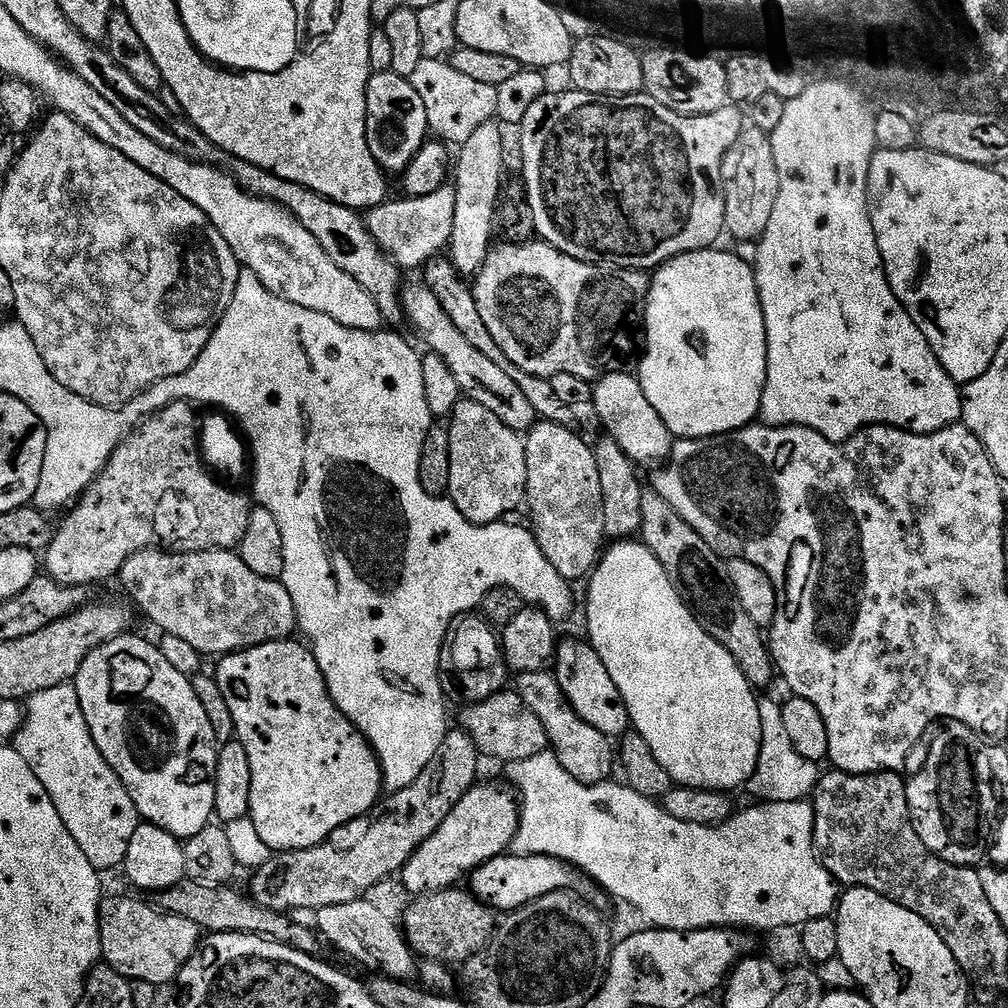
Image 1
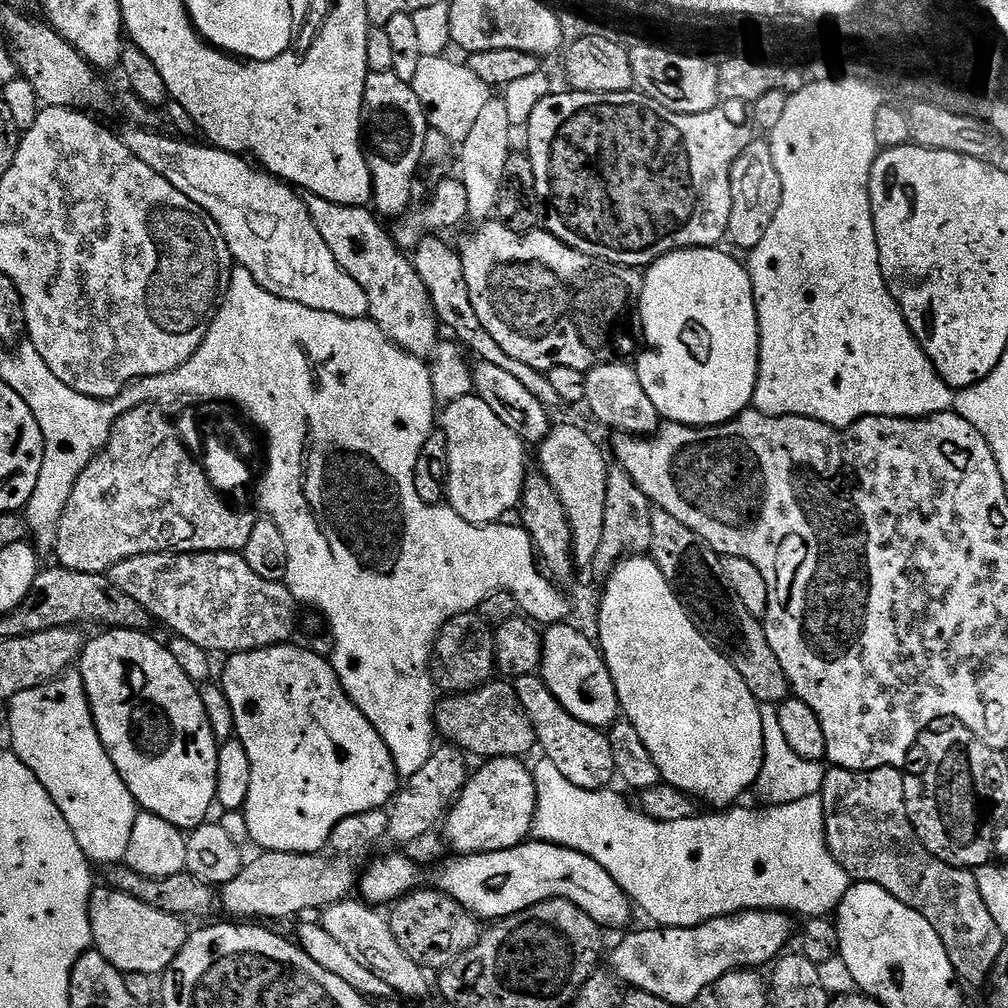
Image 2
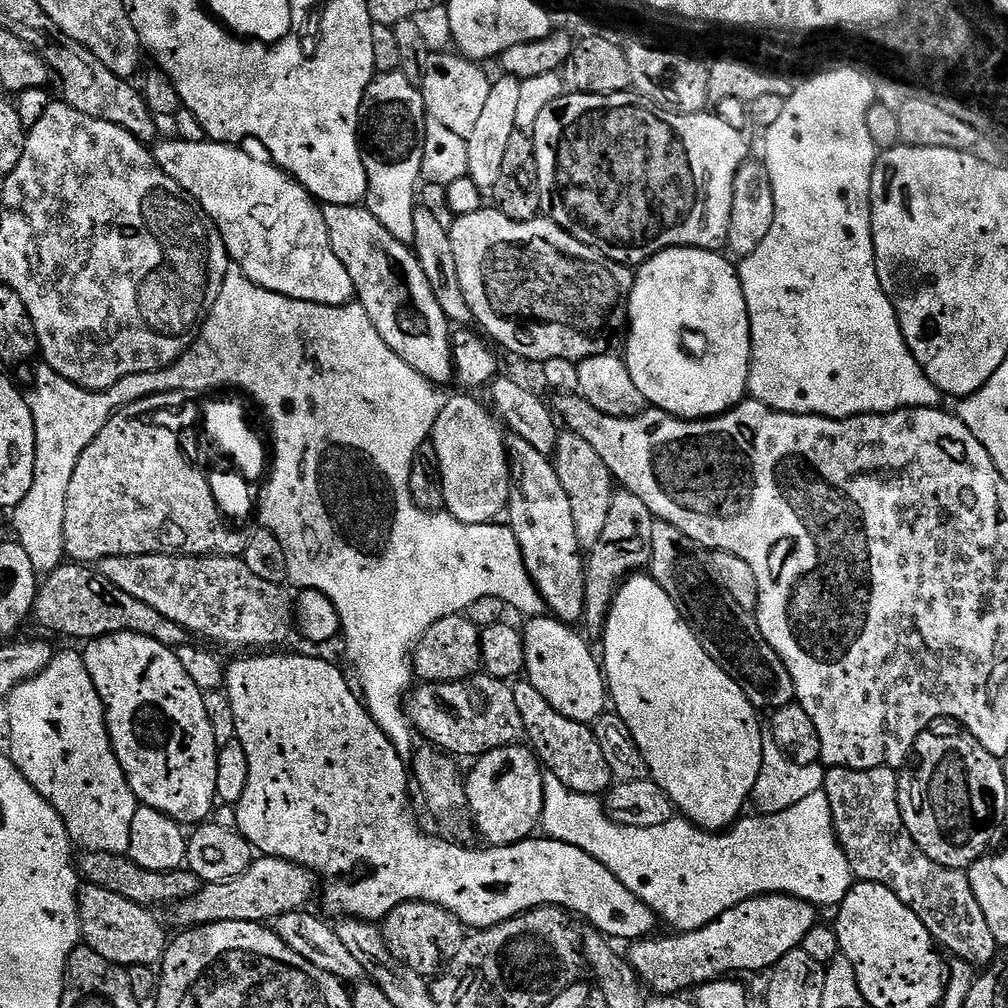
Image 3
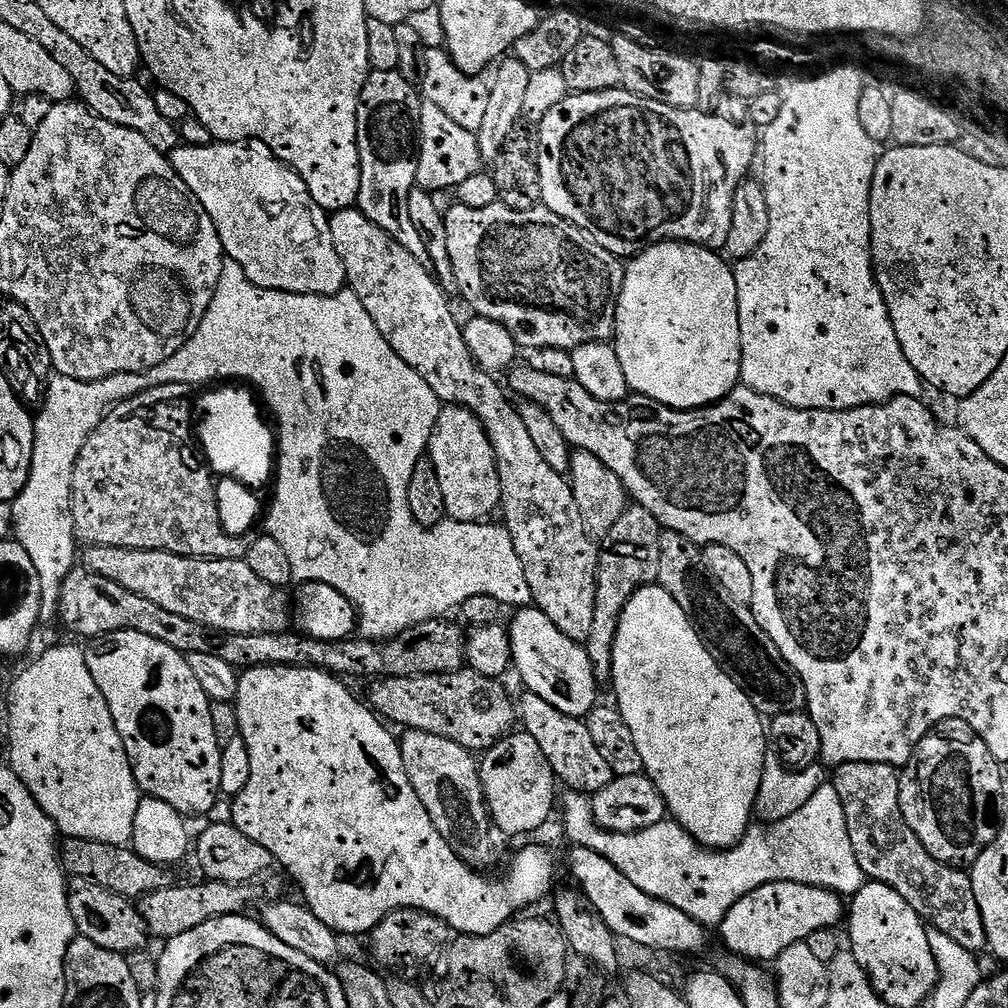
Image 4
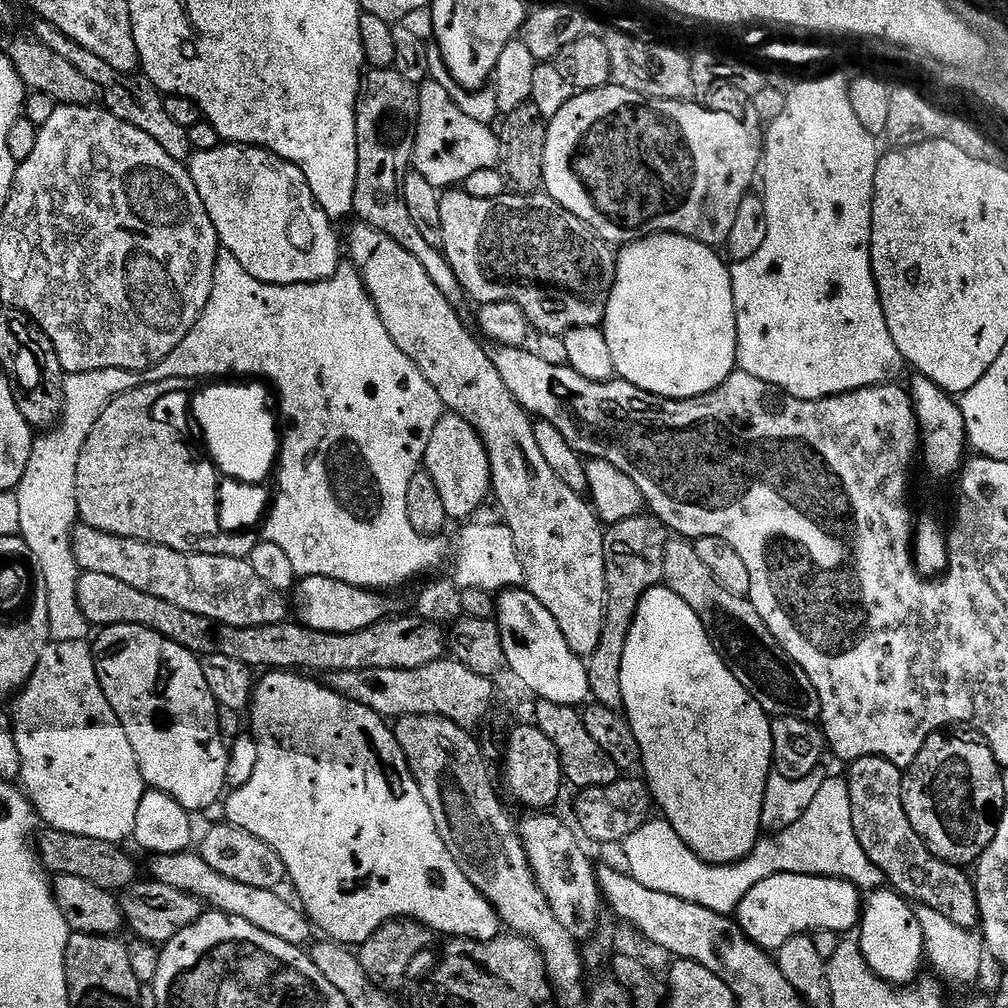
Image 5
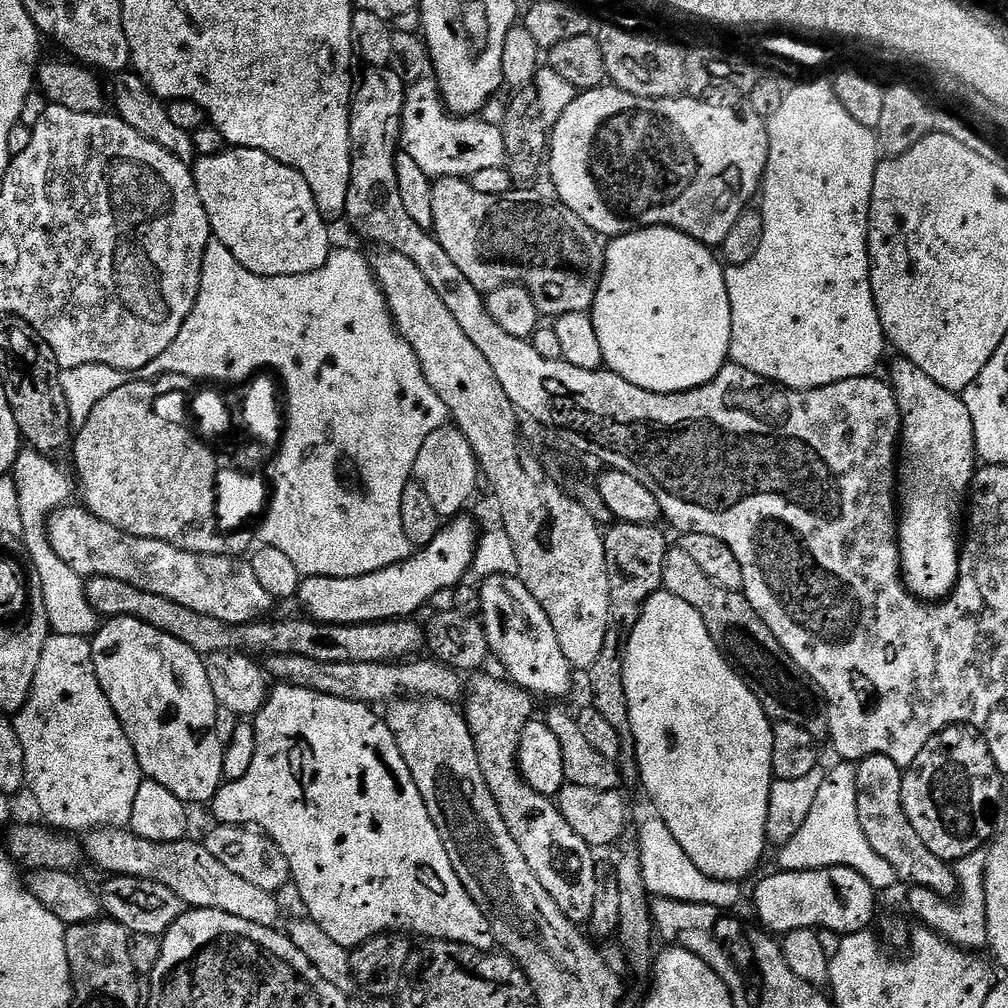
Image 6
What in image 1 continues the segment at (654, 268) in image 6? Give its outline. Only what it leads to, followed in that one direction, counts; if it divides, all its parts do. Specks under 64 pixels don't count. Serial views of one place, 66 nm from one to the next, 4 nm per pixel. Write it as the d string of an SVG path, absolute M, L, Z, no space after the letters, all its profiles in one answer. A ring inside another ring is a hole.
M705 250L702 252L687 252L681 256L675 256L673 260L667 260L655 269L648 286L648 304L644 308L644 340L646 347L638 360L638 379L642 390L646 390L646 398L650 398L650 406L658 410L658 418L666 422L666 426L672 431L673 437L681 440L693 440L694 438L710 438L718 434L733 432L753 423L760 415L760 403L766 386L766 374L768 373L768 343L766 342L766 322L762 314L762 302L760 291L756 285L756 274L751 263L748 264L740 256L732 252L716 252L717 250Z

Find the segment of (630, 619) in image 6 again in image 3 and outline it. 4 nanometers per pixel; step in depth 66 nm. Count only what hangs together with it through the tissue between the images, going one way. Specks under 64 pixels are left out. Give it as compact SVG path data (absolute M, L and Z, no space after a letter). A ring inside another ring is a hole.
M617 491L612 498L610 518L606 520L606 530L602 538L594 545L586 556L586 616L596 626L603 625L609 618L612 604L621 584L630 576L643 573L652 563L652 543L657 519L653 516L650 506L642 502L630 492Z

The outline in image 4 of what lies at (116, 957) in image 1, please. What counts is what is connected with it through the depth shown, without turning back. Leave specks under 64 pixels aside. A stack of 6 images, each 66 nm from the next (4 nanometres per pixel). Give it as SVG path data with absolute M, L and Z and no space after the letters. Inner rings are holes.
M80 882L69 891L68 905L76 923L77 933L98 942L98 946L103 946L105 950L135 954L149 947L148 925L144 923L139 907L128 897L114 894L106 890L106 886Z

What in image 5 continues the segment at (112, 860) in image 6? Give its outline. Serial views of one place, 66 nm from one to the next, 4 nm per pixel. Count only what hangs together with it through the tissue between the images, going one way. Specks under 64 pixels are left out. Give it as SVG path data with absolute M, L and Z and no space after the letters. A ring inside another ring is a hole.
M195 851L152 856L149 861L148 868L152 871L149 872L151 879L162 882L166 886L174 886L174 890L194 894L199 900L203 900L205 905L211 906L217 912L242 918L250 922L250 926L258 926L258 930L266 930L266 934L274 934L274 938L282 938L282 942L304 946L313 939L312 921L291 899L283 900L279 896L281 893L271 888L246 886L242 882L234 882L234 878L226 878L218 874L218 870L214 870L214 866L207 864Z

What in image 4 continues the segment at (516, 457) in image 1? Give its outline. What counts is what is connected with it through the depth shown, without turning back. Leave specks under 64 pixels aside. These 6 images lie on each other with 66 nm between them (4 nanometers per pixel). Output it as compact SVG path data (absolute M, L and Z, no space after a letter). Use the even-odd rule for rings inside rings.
M444 404L436 419L426 456L434 462L434 470L438 470L442 498L451 519L460 520L463 524L484 522L491 517L488 515L492 511L500 508L502 482L494 446L473 412L461 404Z

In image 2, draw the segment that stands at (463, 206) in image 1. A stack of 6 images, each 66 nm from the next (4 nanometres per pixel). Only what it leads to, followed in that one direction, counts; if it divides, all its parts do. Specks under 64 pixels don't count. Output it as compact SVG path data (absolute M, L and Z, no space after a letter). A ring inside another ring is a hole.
M491 98L471 128L470 136L459 145L458 179L466 186L468 215L473 221L475 219L476 222L487 221L497 211L499 190L502 186L508 156L514 151L514 145L511 144L512 133L514 133L514 127L506 112L506 102L503 98Z

